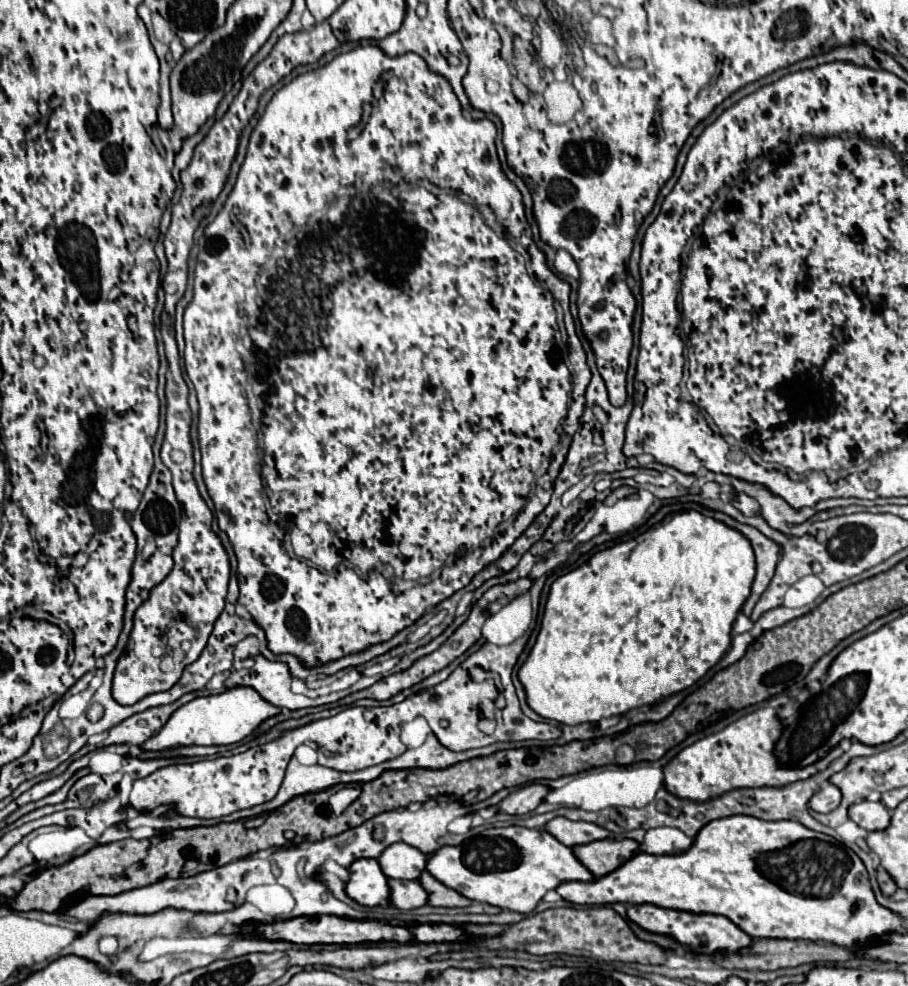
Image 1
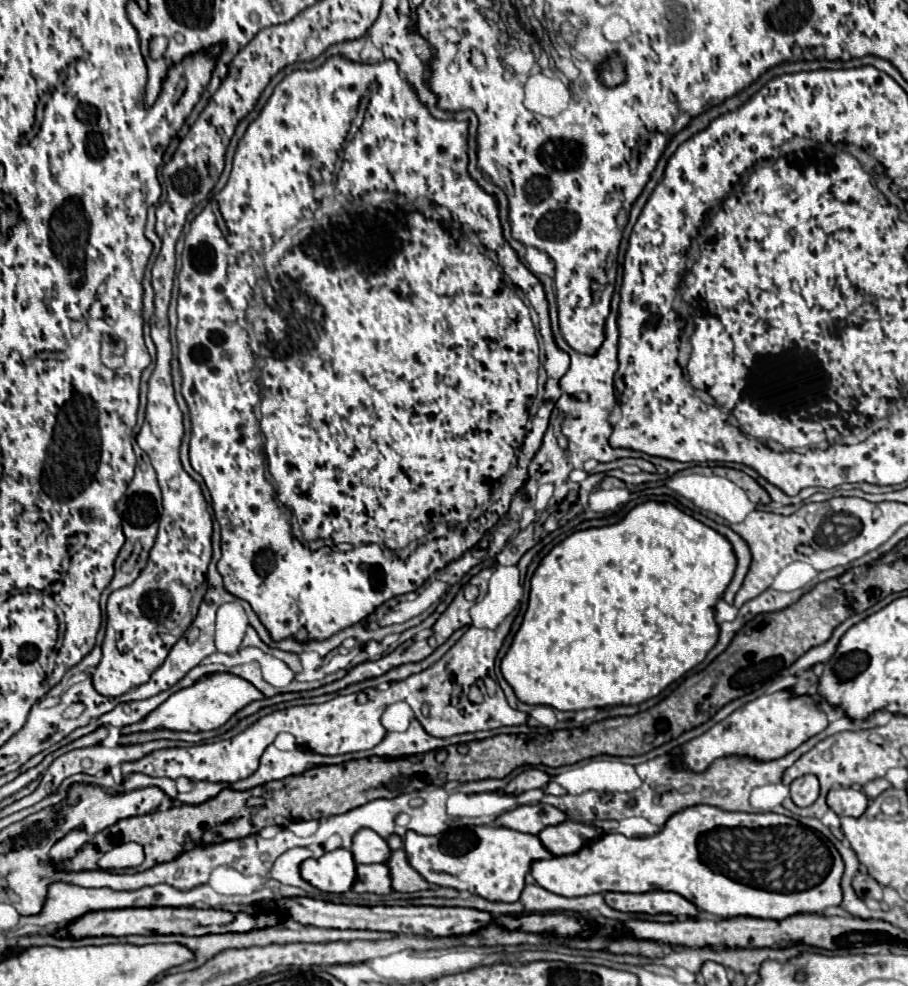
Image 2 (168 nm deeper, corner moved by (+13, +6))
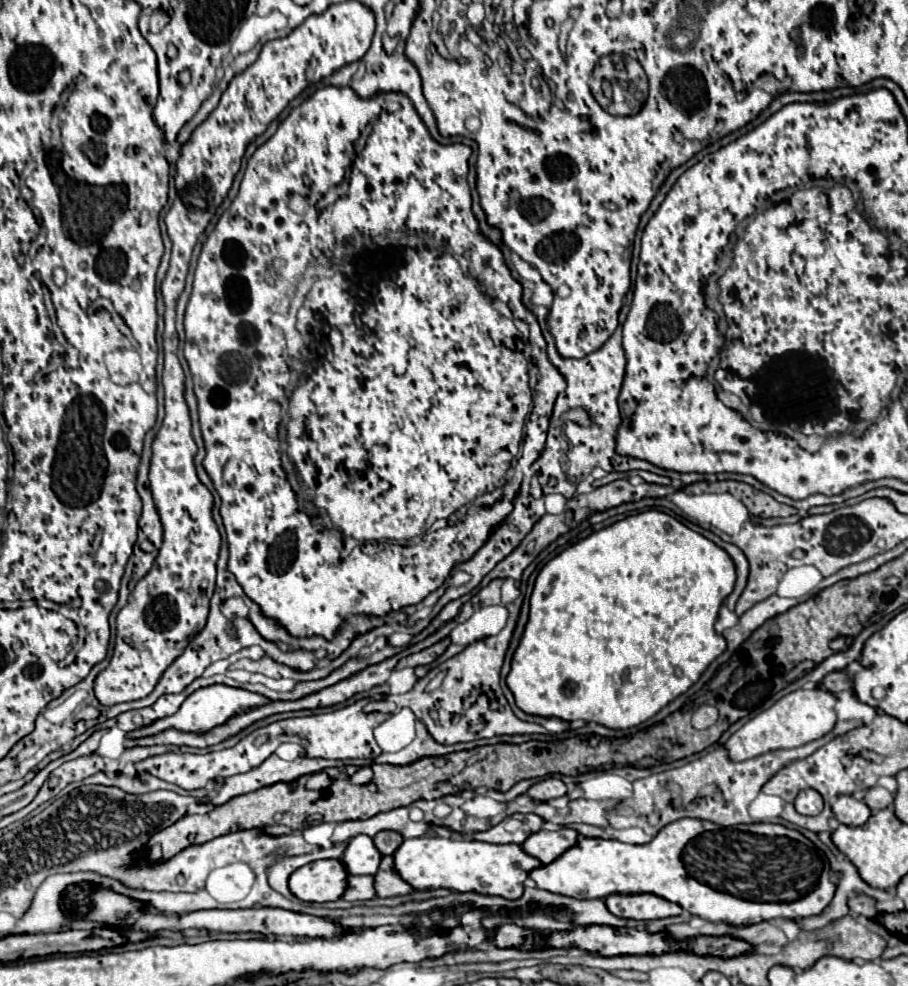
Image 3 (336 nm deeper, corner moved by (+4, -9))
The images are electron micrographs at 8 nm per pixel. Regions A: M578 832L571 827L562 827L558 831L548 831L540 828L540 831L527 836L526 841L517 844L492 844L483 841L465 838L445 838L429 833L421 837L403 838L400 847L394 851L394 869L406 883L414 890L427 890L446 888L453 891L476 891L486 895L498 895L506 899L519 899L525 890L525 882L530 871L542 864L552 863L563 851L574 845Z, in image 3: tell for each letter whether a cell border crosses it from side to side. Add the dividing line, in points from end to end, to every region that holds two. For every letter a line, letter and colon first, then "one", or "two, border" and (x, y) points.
A: two, border (519, 846), (531, 855), (543, 863)

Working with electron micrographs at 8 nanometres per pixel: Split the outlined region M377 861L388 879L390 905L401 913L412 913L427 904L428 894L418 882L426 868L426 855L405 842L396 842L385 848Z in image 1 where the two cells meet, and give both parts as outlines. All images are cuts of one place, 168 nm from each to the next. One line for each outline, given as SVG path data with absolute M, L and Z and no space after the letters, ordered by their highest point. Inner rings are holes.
M396 842L385 848L377 861L387 878L414 881L425 870L427 856L405 842Z
M387 878L390 888L390 905L394 906L401 913L408 910L412 913L413 909L427 904L428 894L420 886L418 880L403 881L396 878Z

